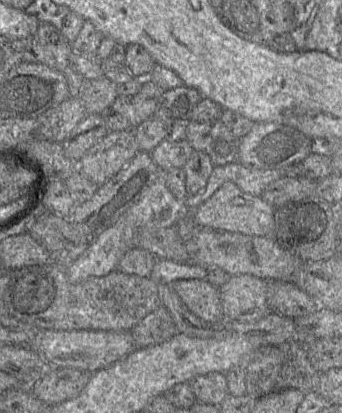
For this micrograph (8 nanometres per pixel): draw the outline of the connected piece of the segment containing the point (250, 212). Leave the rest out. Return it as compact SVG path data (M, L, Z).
M231 181L224 182L204 203L190 210L190 218L198 226L225 230L250 236L273 237L275 231L275 207L266 203L261 196L243 192Z

